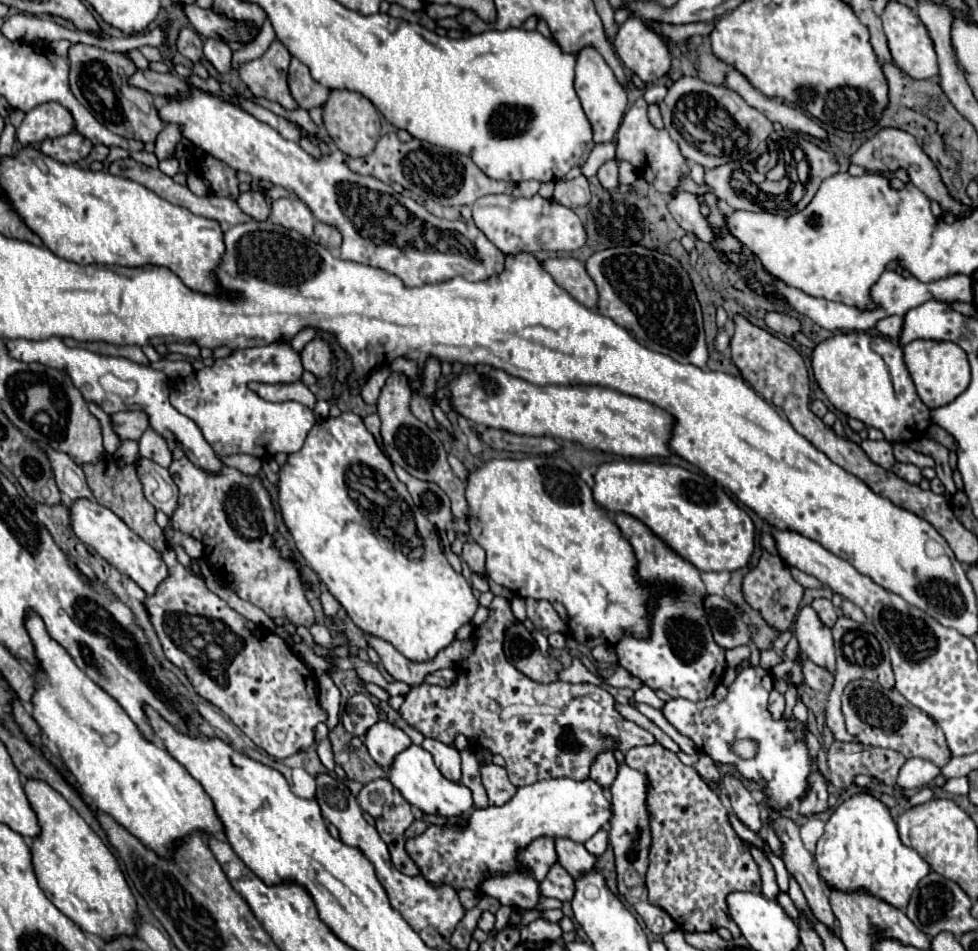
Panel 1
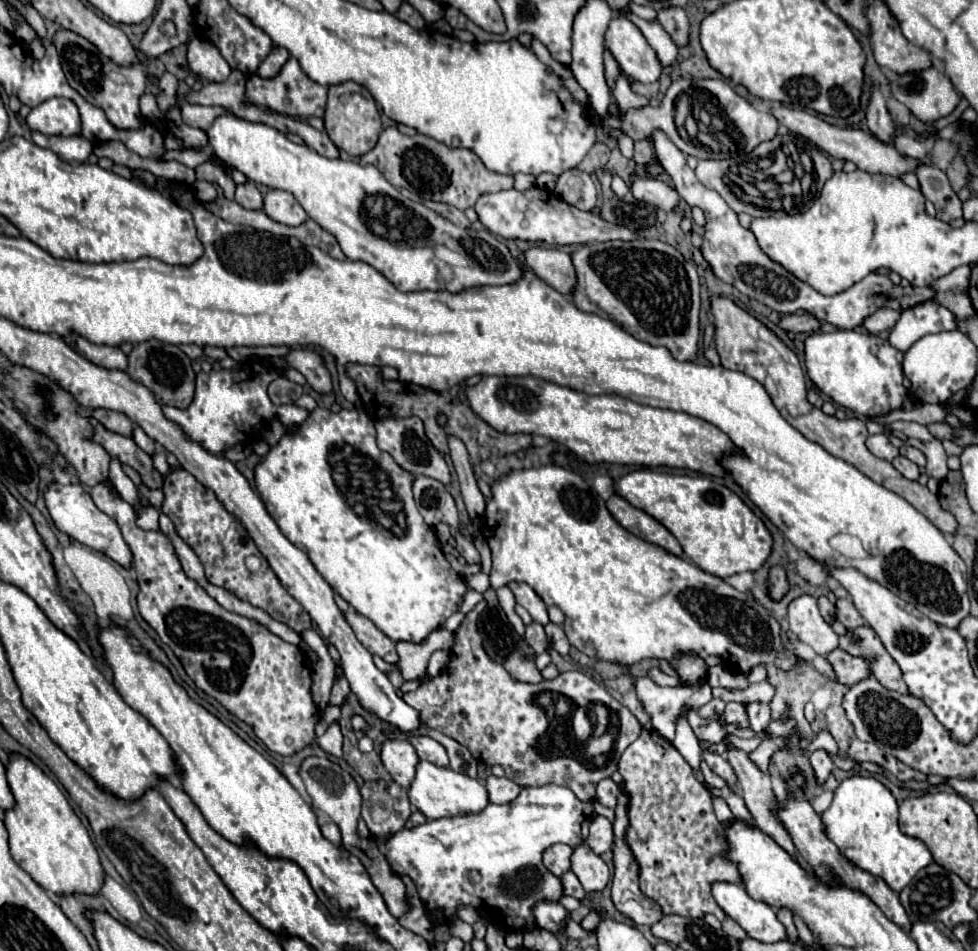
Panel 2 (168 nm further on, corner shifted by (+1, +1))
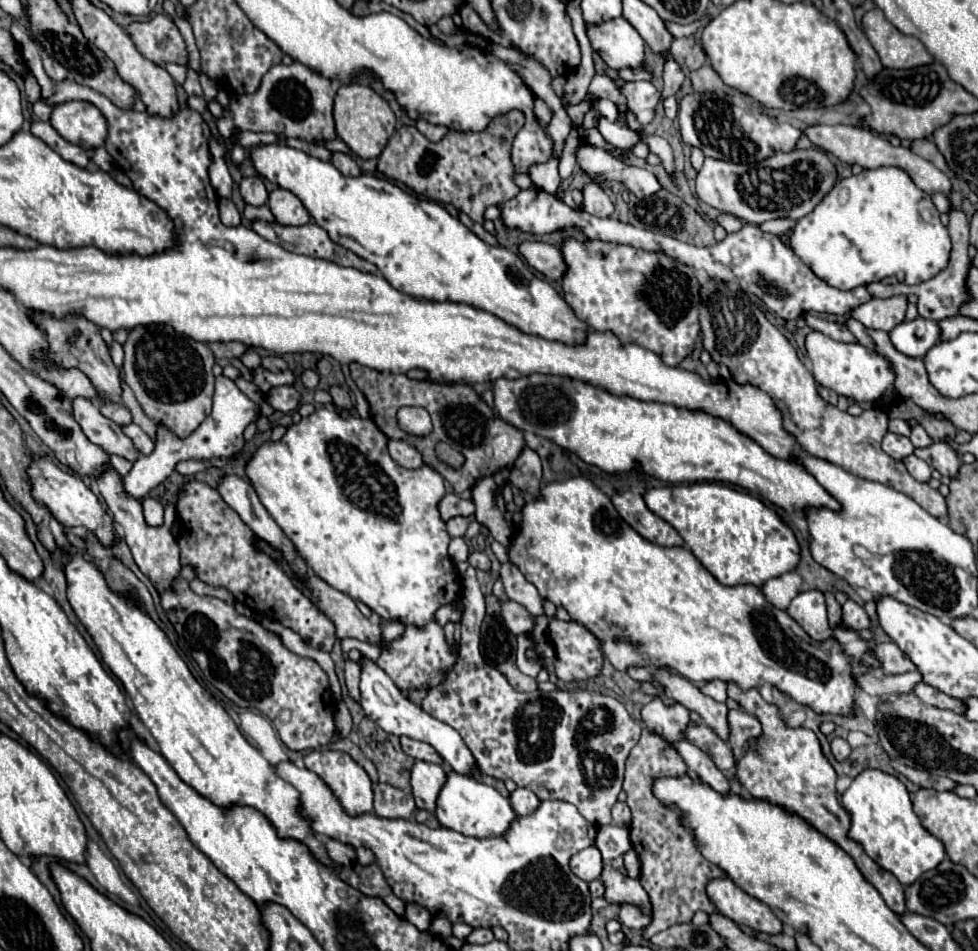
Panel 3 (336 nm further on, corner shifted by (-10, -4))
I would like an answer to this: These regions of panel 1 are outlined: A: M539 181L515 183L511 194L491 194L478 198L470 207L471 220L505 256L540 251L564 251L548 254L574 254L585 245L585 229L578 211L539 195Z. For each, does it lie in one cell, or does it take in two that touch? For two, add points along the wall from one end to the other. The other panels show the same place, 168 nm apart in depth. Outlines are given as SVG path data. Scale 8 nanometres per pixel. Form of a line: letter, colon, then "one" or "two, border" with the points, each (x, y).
A: two, border (511, 194), (525, 198), (530, 198), (536, 193), (538, 194)

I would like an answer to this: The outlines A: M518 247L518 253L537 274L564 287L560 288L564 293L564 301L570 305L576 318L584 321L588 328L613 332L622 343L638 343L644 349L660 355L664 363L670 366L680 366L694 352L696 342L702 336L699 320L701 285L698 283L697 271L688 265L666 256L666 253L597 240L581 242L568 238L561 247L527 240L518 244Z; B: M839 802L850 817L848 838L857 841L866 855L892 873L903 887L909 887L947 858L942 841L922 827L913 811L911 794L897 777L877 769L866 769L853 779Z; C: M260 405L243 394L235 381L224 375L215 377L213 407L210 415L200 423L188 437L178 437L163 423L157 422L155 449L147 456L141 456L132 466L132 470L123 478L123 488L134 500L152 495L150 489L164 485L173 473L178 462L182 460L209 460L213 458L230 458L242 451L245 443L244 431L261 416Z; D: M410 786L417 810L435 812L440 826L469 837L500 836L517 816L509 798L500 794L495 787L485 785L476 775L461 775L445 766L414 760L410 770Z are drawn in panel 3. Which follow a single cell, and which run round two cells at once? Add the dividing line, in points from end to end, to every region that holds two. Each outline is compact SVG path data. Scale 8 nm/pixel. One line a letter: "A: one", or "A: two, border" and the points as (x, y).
A: two, border (560, 247), (567, 268), (559, 284)
B: one
C: one
D: two, border (447, 769), (445, 781), (435, 798), (435, 811)

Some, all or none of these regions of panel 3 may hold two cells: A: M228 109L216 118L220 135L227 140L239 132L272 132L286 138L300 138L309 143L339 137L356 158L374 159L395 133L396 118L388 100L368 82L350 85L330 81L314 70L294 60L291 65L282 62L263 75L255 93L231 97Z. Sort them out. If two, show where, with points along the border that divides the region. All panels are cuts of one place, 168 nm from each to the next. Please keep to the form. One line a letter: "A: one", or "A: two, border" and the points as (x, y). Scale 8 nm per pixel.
A: two, border (339, 84), (332, 105), (332, 118), (336, 135)

